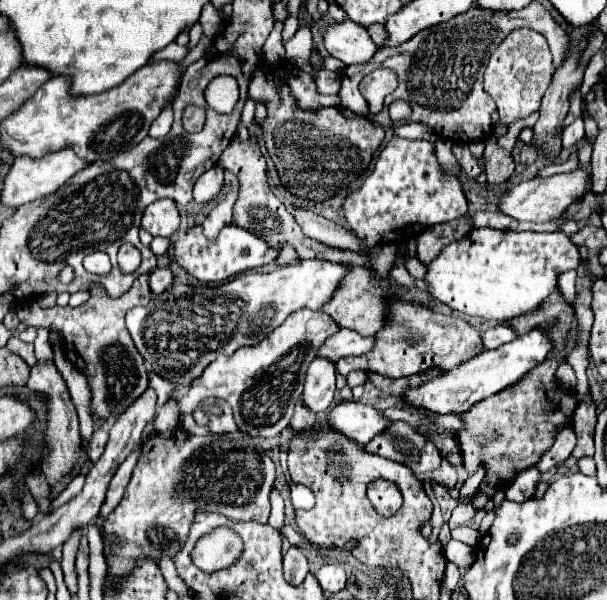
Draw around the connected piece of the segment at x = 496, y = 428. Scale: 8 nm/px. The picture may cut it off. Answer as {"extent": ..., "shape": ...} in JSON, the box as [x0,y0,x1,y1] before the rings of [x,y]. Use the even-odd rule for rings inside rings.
{"extent":[455,289,579,489],"shape":[[[555,289],[533,313],[513,317],[505,323],[517,335],[525,335],[533,329],[543,329],[553,341],[553,349],[549,357],[525,373],[517,385],[511,385],[509,389],[503,389],[501,393],[487,397],[485,401],[473,405],[473,409],[461,413],[463,429],[455,431],[455,435],[459,441],[459,453],[463,457],[465,471],[473,475],[479,467],[483,467],[485,473],[493,473],[497,477],[497,489],[507,489],[517,473],[535,467],[541,461],[541,457],[551,449],[557,431],[573,423],[573,413],[579,405],[575,391],[561,387],[555,377],[557,367],[565,361],[565,345],[573,323],[573,307],[563,299],[559,289]]]}

